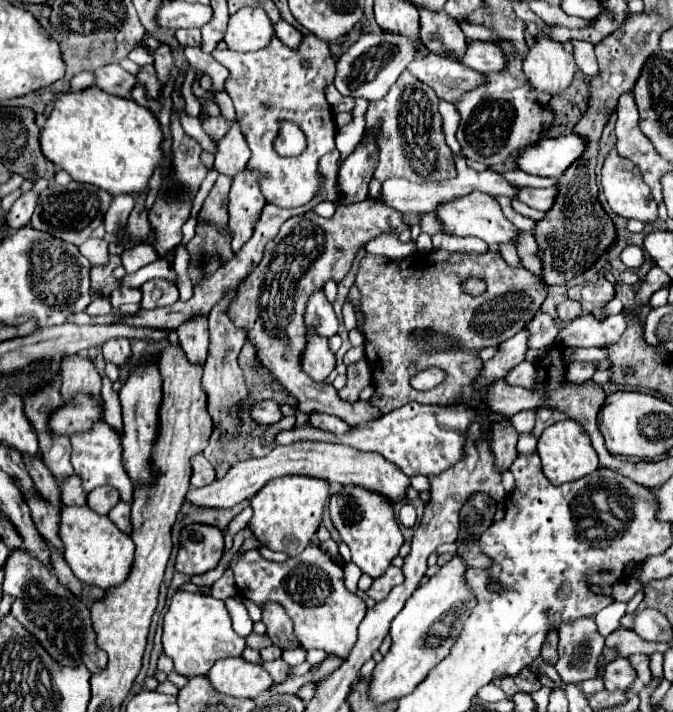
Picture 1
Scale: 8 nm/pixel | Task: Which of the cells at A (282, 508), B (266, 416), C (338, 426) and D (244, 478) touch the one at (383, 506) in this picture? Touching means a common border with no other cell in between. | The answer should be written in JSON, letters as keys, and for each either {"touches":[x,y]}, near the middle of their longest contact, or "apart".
{"A":{"touches":[328,498]},"B":"apart","C":"apart","D":{"touches":[367,488]}}

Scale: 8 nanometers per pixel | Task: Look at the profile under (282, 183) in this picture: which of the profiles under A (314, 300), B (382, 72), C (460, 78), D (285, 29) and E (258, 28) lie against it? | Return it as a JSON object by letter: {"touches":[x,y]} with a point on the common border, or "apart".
{"A":"apart","B":{"touches":[336,71]},"C":"apart","D":{"touches":[285,42]},"E":{"touches":[250,51]}}

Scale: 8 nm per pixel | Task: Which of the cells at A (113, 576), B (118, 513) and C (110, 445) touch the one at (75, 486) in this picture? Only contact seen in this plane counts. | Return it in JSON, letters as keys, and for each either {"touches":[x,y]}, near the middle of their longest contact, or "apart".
{"A":{"touches":[74,504]},"B":"apart","C":{"touches":[81,482]}}

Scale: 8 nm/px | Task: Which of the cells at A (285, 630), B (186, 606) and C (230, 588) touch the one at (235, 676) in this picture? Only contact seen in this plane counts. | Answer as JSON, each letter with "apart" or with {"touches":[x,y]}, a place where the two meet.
{"A":"apart","B":{"touches":[222,658]},"C":"apart"}

